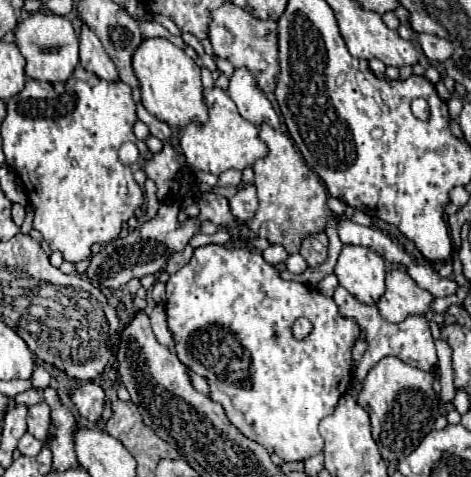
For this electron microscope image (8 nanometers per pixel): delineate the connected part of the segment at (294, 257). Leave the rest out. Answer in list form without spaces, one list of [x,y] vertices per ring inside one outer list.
[[[291,254],[287,260],[287,270],[293,274],[301,274],[307,268],[307,262],[303,260],[301,254]]]

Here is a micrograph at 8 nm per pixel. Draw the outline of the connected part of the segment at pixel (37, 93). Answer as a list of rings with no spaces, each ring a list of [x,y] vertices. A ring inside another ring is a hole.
[[[75,68],[67,82],[39,82],[27,78],[25,88],[7,100],[7,116],[1,126],[5,164],[21,178],[29,202],[35,208],[33,228],[41,232],[51,252],[61,252],[67,262],[81,262],[91,258],[91,246],[95,242],[105,244],[115,240],[135,208],[143,204],[143,190],[133,180],[133,172],[145,162],[147,146],[137,140],[133,126],[137,122],[135,102],[131,88],[123,82],[107,82],[83,70]],[[125,142],[133,142],[139,148],[139,160],[131,166],[119,160],[119,148]]]

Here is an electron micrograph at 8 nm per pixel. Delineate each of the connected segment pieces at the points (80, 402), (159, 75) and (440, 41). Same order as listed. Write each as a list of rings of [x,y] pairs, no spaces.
[[[83,384],[71,392],[71,400],[85,420],[89,420],[91,424],[101,420],[103,406],[105,406],[105,392],[101,386]]]
[[[145,38],[133,54],[133,70],[141,86],[143,94],[141,102],[149,114],[167,122],[171,128],[183,128],[191,120],[195,122],[207,120],[201,70],[181,48],[173,46],[165,38]]]
[[[419,34],[419,44],[429,60],[435,62],[445,62],[453,54],[453,44],[447,42],[445,38],[439,38],[435,34]]]

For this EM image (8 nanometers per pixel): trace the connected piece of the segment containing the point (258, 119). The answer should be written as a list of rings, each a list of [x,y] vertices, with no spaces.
[[[235,68],[227,92],[245,120],[249,120],[255,126],[269,124],[279,130],[279,116],[273,110],[267,96],[263,94],[263,90],[259,90],[259,84],[255,82],[255,76],[249,70]]]

